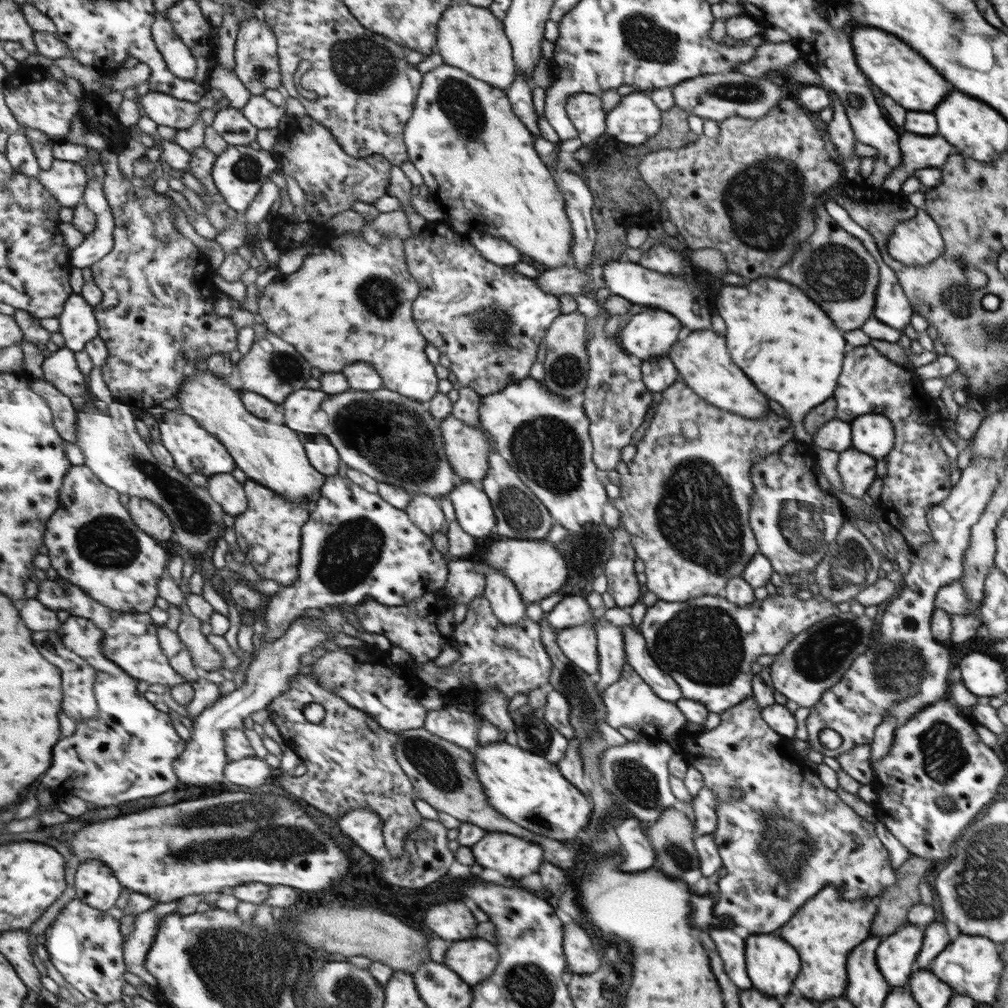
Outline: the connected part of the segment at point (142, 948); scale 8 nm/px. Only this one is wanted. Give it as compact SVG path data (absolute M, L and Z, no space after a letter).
M172 900L158 902L149 912L136 915L134 929L125 942L125 968L154 988L157 988L157 980L146 969L147 955L156 941L162 918L175 910L177 901Z

